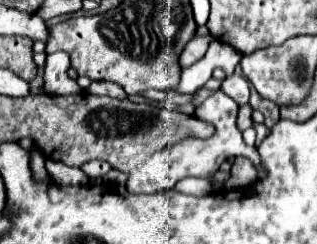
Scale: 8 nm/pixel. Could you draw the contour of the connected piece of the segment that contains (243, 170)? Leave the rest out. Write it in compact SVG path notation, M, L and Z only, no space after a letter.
M237 156L235 162L233 162L233 168L231 168L231 180L225 182L225 188L227 190L243 188L251 182L257 182L257 172L255 172L251 160L247 160L243 156Z

